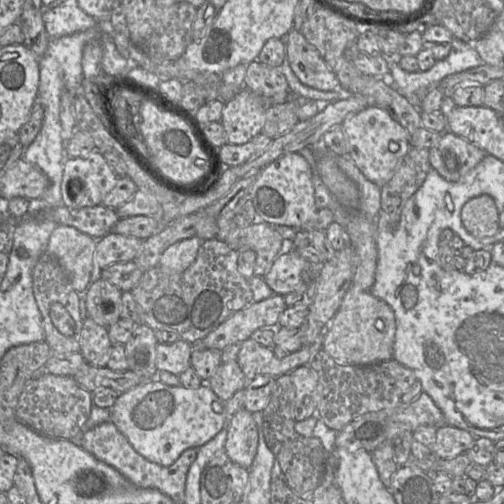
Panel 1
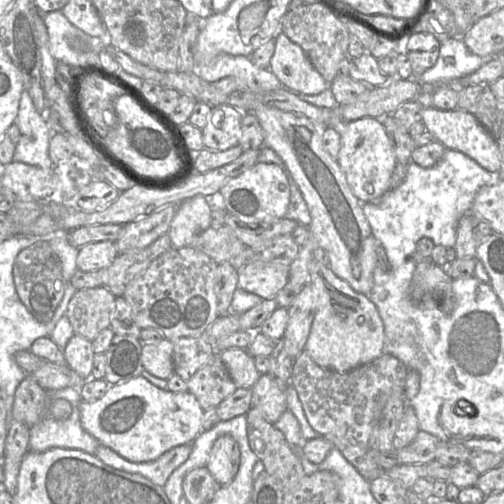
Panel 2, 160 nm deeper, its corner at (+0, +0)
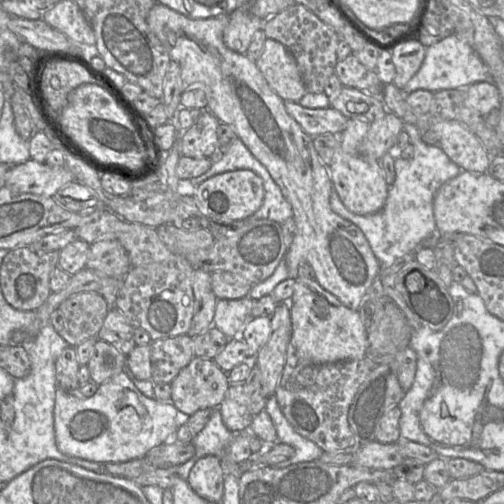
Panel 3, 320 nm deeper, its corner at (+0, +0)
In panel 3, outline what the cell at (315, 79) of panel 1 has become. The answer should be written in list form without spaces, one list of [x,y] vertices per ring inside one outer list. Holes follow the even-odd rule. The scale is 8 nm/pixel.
[[[267,38],[256,65],[269,86],[284,101],[299,101],[307,93],[300,70],[290,51],[280,42]]]

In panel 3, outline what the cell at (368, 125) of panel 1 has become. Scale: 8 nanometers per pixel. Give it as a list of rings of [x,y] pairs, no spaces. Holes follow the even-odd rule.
[[[349,119],[347,127],[341,133],[340,147],[328,167],[334,190],[344,206],[357,215],[370,215],[380,211],[386,203],[389,191],[379,160],[364,157],[358,152],[358,146],[366,136],[369,126],[365,121]]]

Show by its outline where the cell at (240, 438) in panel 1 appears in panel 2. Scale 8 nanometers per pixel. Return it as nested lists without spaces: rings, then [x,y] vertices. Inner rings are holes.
[[[230,435],[221,436],[211,450],[206,467],[221,485],[230,484],[240,467],[241,453],[236,440]]]

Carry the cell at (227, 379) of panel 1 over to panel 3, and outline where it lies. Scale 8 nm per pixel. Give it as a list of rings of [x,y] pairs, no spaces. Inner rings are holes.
[[[194,357],[171,381],[170,401],[180,414],[192,415],[206,408],[218,409],[230,381],[214,359]]]

